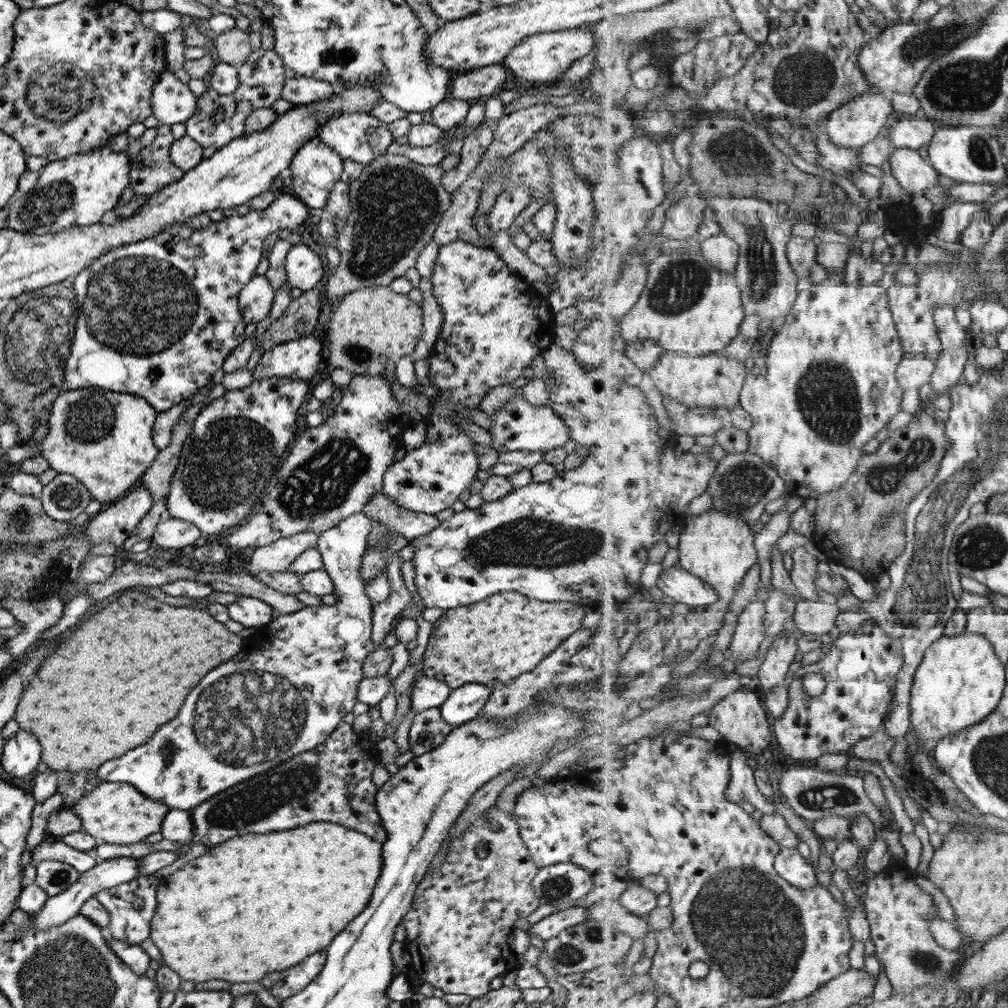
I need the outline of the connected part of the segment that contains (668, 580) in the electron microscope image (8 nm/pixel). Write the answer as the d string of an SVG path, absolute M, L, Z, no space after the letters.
M683 568L663 569L658 578L658 588L673 601L700 609L719 602L715 586Z

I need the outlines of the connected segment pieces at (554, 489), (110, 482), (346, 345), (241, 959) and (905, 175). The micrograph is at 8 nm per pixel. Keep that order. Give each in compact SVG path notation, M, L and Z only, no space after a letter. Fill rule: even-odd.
M554 343L541 355L545 362L544 371L549 376L549 379L545 382L548 392L547 406L566 423L570 446L579 452L576 459L585 459L585 462L581 461L581 466L570 462L568 467L561 471L560 475L551 478L547 482L531 482L523 485L521 488L512 489L497 500L483 501L477 508L465 508L461 512L453 513L449 518L441 520L435 528L411 541L411 546L413 546L413 572L415 573L413 583L419 596L421 596L423 604L425 604L425 608L433 607L442 610L458 608L459 606L480 602L488 596L503 591L517 592L529 599L540 602L557 603L565 601L581 603L591 611L597 607L615 606L618 603L627 602L627 600L631 599L631 595L639 593L639 590L642 588L639 578L641 578L641 572L643 572L643 568L647 564L647 552L659 540L665 541L669 530L681 530L687 520L685 512L687 512L689 502L699 498L701 494L705 494L705 491L710 487L710 480L714 478L715 471L718 470L717 460L709 458L706 454L693 454L690 450L685 453L677 451L672 440L665 439L657 434L659 432L659 422L655 418L653 408L645 400L643 387L629 386L629 384L621 382L615 372L612 375L606 375L605 372L599 372L597 367L584 370L574 359L571 352L563 351ZM589 442L591 442L591 448L597 450L597 452L586 450L586 444L589 444Z
M97 387L62 390L52 402L47 420L48 431L38 444L40 455L56 474L69 474L76 478L88 491L90 499L98 500L104 507L132 490L151 466L158 451L152 443L156 414L156 410L142 396L119 394Z
M388 286L365 287L348 292L330 310L331 317L324 327L325 363L333 368L351 370L352 375L378 376L384 370L384 361L391 357L394 361L402 356L411 356L417 341L420 340L421 307L407 299L407 295L393 292Z
M311 822L305 824L303 828L293 828L285 832L269 832L269 834L247 833L235 836L227 842L222 842L209 848L205 852L207 866L201 862L201 858L191 860L191 864L183 863L180 868L175 868L174 872L167 875L166 879L158 879L157 904L151 917L149 926L149 940L153 942L155 948L161 955L164 966L177 973L180 979L193 978L189 982L205 982L205 978L219 978L229 984L235 982L255 982L260 981L269 972L281 972L287 968L295 966L301 962L305 956L323 950L331 938L345 928L349 920L353 920L369 902L369 894L375 886L379 871L382 867L381 847L382 843L373 840L370 836L365 836L355 829L345 828L342 825L329 822Z
M897 148L891 151L889 157L892 174L905 190L925 192L937 185L938 169L933 164L929 166L917 150Z

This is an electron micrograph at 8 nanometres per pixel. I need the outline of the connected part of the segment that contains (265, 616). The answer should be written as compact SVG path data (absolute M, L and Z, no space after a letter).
M241 596L226 607L229 619L242 624L244 628L257 629L272 620L272 609L262 601L249 596Z

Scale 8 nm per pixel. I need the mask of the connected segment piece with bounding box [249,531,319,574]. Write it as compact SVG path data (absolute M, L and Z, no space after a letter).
M307 531L298 532L298 535L281 538L265 546L256 547L250 554L249 566L257 567L257 573L287 572L293 559L307 548L316 547L318 534Z

